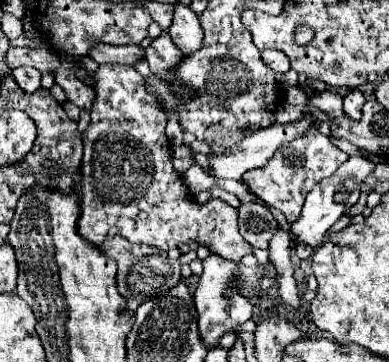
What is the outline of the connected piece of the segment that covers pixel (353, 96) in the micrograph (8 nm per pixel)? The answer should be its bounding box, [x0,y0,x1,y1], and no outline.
[344,90,366,120]

